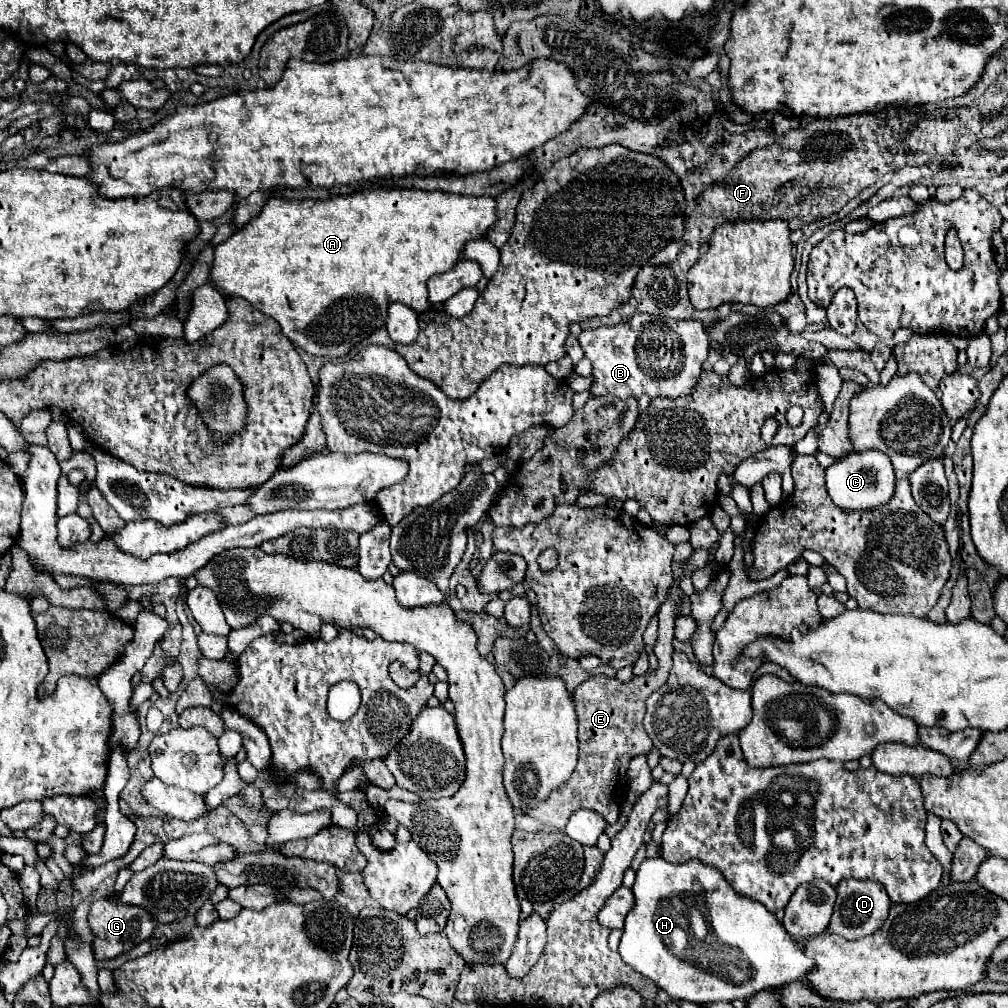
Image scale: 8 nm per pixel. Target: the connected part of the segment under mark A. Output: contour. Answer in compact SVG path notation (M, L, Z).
M393 188L393 190L375 190L375 192L357 192L351 196L335 196L327 202L289 202L281 198L271 198L265 202L259 216L255 216L251 222L243 226L243 230L237 230L229 240L221 242L215 248L215 262L211 268L211 282L223 296L241 296L251 306L255 306L265 316L271 316L279 322L281 332L303 352L311 356L323 356L323 358L343 358L347 356L353 346L363 342L367 336L371 336L375 330L379 330L385 324L387 318L387 306L389 302L401 302L411 306L415 312L425 312L431 308L425 292L425 282L437 274L445 272L455 266L455 262L461 260L461 250L467 240L481 238L491 224L495 224L495 200L491 196L461 196L461 194L449 194L449 192L427 192L419 188Z

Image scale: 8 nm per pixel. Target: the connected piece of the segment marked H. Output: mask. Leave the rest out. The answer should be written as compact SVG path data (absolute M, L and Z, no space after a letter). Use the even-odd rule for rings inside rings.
M661 856L645 860L637 870L633 892L635 910L625 918L619 954L625 964L653 980L673 1000L687 1000L697 1006L745 1000L761 990L795 982L813 968L813 960L803 954L803 948L785 932L775 914L763 904L735 894L719 870L707 868L699 860L677 866Z

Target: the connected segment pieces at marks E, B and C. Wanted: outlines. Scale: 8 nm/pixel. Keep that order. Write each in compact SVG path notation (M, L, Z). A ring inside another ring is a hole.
M673 586L667 600L659 608L659 638L653 652L659 658L659 668L653 674L635 676L629 682L621 682L617 678L607 678L603 674L591 676L589 680L581 682L573 692L575 712L579 718L579 764L573 770L571 778L551 792L551 796L523 812L525 816L543 822L545 826L553 826L563 830L571 812L579 808L591 808L599 812L607 824L615 824L619 818L619 802L623 796L623 788L627 784L625 772L629 768L631 758L637 754L649 754L653 748L651 738L643 728L643 714L645 714L645 700L659 690L671 670L671 654L673 654L673 634L675 634L675 620L681 616L679 608L683 604L683 590Z
M637 312L631 320L617 326L601 326L595 330L587 328L579 334L579 344L593 366L595 382L591 386L591 392L595 396L611 394L621 400L625 400L627 396L639 398L641 394L649 394L651 398L677 398L689 394L699 380L701 364L707 360L709 352L709 336L699 320L673 320L667 316L651 316L645 312Z
M867 450L863 454L851 452L845 458L839 458L825 472L827 472L827 492L831 500L843 510L875 508L879 504L887 504L887 500L891 500L893 496L893 488L895 488L893 466L889 458L879 450Z

